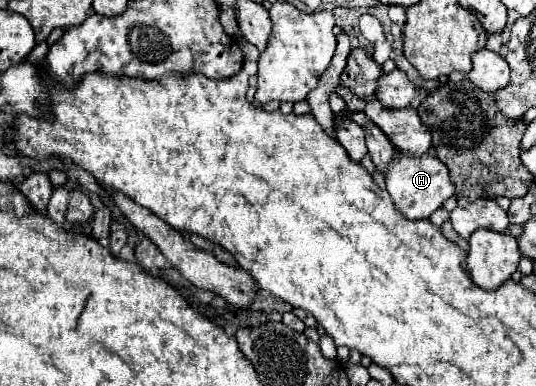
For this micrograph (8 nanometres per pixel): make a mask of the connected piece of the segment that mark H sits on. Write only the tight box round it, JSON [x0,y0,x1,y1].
[387,154,455,220]

